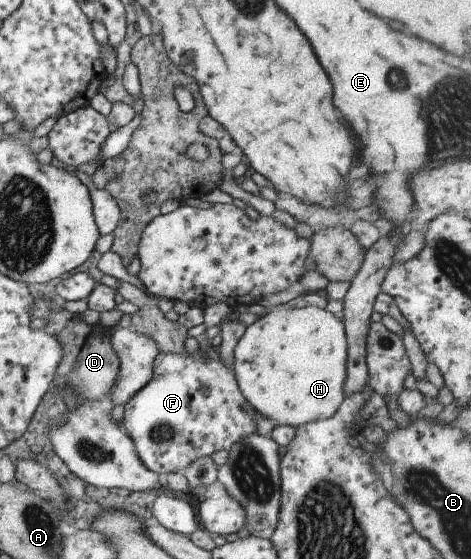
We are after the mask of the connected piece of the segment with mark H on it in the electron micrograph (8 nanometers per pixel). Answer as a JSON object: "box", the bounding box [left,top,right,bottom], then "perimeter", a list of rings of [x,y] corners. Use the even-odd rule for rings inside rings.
{"box":[234,306,348,429],"perimeter":[[[309,306],[290,309],[282,307],[270,311],[254,321],[234,349],[234,377],[240,393],[254,410],[276,426],[298,429],[310,421],[322,421],[336,415],[344,399],[344,379],[348,363],[348,343],[344,323],[337,314]]]}

